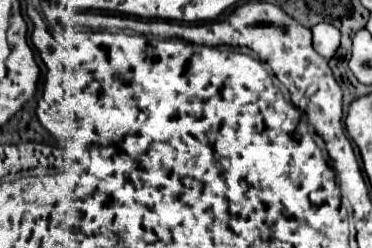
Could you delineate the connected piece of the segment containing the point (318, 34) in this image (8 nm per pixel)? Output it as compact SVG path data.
M319 23L311 31L313 31L313 47L315 47L315 51L321 53L329 61L335 55L335 51L339 49L339 43L341 43L339 29L335 29L329 23Z

